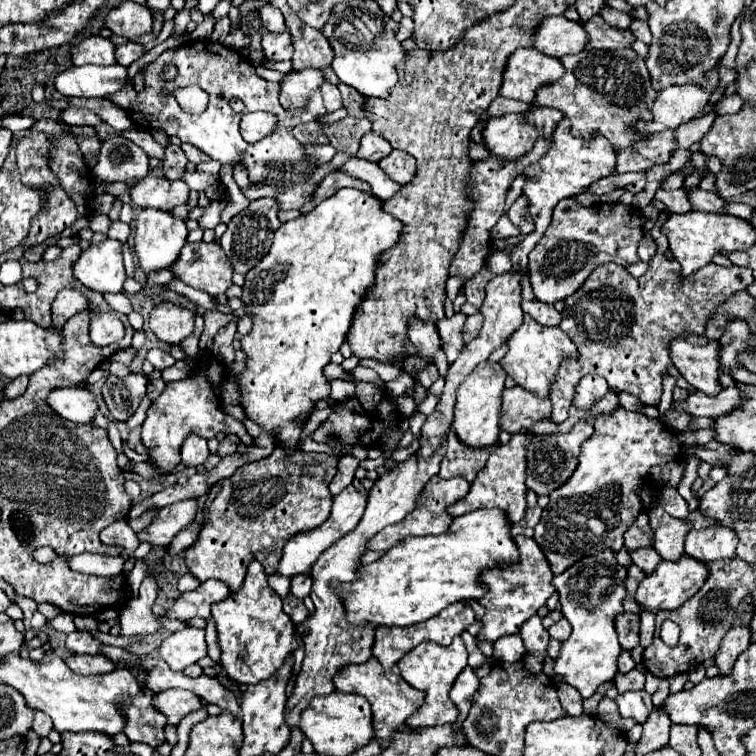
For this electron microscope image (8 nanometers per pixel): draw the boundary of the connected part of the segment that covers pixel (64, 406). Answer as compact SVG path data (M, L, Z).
M84 387L54 389L48 395L48 405L64 419L74 423L90 423L98 413L96 397Z

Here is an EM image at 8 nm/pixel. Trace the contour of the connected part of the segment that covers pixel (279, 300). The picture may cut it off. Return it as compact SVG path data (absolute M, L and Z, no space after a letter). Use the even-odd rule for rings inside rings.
M342 189L334 197L324 199L310 213L284 223L274 233L270 253L246 273L242 301L254 311L254 327L250 335L242 337L242 351L248 355L248 369L240 373L240 405L246 417L272 431L276 443L288 453L296 449L302 429L294 425L294 419L302 413L310 413L318 399L330 395L330 383L324 377L324 367L330 357L340 351L354 321L358 303L366 299L366 291L374 287L374 271L384 251L394 247L402 235L402 221L382 211L382 201L368 191Z

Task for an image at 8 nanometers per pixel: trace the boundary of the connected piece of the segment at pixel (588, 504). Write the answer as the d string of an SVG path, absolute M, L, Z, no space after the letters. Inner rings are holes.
M618 409L614 415L604 415L594 421L594 435L582 445L582 453L578 459L578 469L574 475L556 491L550 493L550 503L542 511L540 523L534 527L534 541L542 547L554 575L566 571L570 565L580 561L586 555L598 553L600 547L608 547L612 551L620 551L624 533L634 525L640 511L644 511L642 499L640 499L640 487L652 485L650 481L650 469L654 465L678 461L678 457L666 457L666 435L668 429L660 419L650 419L642 413Z

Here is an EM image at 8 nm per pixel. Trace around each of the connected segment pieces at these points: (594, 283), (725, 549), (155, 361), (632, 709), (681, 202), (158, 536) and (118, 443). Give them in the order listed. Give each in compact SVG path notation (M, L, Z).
M656 253L650 263L648 271L636 279L632 277L624 267L616 263L606 263L592 271L592 275L582 283L582 287L564 299L566 307L562 311L562 323L558 325L578 347L580 357L576 361L566 361L558 375L556 383L551 387L550 400L553 406L549 419L554 423L562 423L568 418L568 409L574 399L574 387L580 383L584 375L602 375L612 391L630 391L644 405L658 405L662 395L662 379L668 373L668 367L672 365L670 359L670 343L678 335L704 335L706 323L712 319L712 313L724 303L724 299L730 299L736 291L746 291L748 285L755 281L751 269L748 267L720 267L716 263L710 263L708 267L694 273L694 281L682 279L678 261L666 259L662 253Z
M714 523L706 529L690 531L686 535L686 555L710 563L716 559L730 559L734 557L738 537L730 527L722 527L720 523Z
M150 349L146 359L148 359L158 371L162 371L162 369L166 369L166 367L170 367L170 365L176 363L176 359L174 359L168 351L162 351L162 349Z
M628 691L616 697L618 711L622 717L632 717L638 723L644 723L650 711L654 709L652 705L652 695L646 691Z
M686 187L686 189L680 188L676 190L659 188L654 197L666 205L667 211L670 214L685 213L692 210L686 193L688 191L694 191L694 189L698 189L698 187Z
M196 497L166 505L158 511L158 517L152 521L152 525L138 533L138 539L148 541L152 545L168 547L170 541L194 521L196 513L198 513L198 499Z
M110 422L108 427L106 428L108 437L113 445L113 447L116 449L117 453L123 453L122 448L122 439L120 436L120 432L117 429L116 423Z

